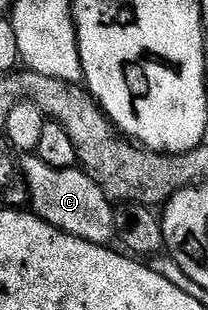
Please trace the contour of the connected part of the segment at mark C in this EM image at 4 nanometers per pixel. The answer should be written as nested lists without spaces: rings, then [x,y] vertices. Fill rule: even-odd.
[[[24,156],[19,159],[20,170],[28,185],[28,200],[31,213],[46,224],[78,236],[90,244],[109,245],[116,238],[116,212],[112,199],[105,196],[102,188],[83,169],[59,170],[50,168],[42,159]]]

